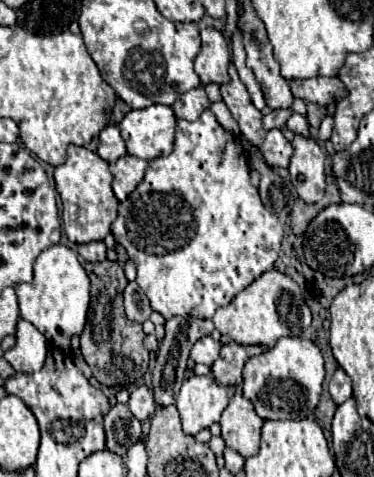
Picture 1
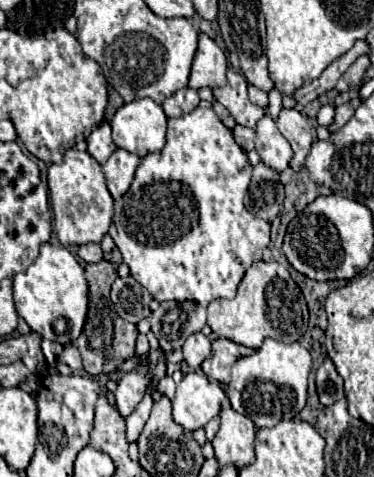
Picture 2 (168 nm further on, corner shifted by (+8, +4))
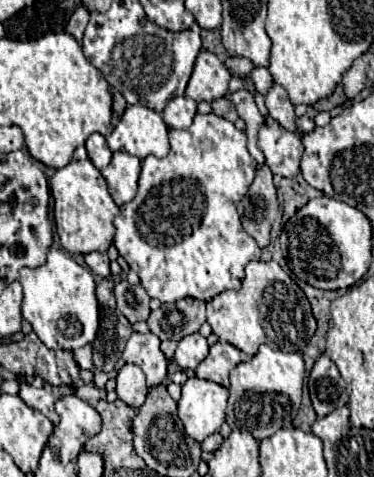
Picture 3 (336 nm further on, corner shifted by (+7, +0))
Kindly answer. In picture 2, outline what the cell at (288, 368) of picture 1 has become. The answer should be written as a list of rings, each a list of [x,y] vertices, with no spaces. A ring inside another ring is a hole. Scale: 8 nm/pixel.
[[[264,339],[264,345],[250,357],[240,357],[232,367],[228,397],[232,409],[254,421],[256,427],[274,427],[282,419],[294,419],[306,405],[306,385],[312,367],[312,357],[298,341],[282,343]]]

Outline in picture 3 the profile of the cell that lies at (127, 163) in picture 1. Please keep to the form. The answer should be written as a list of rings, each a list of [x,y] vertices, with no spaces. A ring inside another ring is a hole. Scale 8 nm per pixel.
[[[115,151],[111,163],[101,173],[109,185],[113,201],[117,205],[123,205],[123,203],[129,203],[137,193],[141,161],[129,153]]]

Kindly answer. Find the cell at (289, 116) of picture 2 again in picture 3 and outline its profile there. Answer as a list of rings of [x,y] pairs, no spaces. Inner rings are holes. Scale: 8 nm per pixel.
[[[273,83],[271,89],[267,91],[265,105],[269,109],[269,115],[275,121],[279,121],[289,131],[297,131],[295,129],[295,111],[293,111],[293,105],[291,105],[291,101],[287,97],[287,91],[279,83]]]

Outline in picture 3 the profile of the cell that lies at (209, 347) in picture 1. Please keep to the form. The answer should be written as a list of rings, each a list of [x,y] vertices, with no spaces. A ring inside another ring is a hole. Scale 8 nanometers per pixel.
[[[191,333],[179,341],[173,361],[181,369],[195,369],[207,357],[207,353],[209,353],[209,345],[205,337],[201,333]]]

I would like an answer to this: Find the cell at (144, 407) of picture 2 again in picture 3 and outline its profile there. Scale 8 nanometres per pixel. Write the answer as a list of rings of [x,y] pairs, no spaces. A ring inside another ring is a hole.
[[[133,333],[121,355],[121,361],[117,363],[117,369],[113,373],[109,373],[107,377],[115,377],[115,373],[121,369],[121,365],[125,365],[125,361],[133,361],[135,365],[139,365],[145,371],[147,387],[165,383],[169,359],[163,355],[159,345],[161,345],[161,341],[153,333],[145,333],[145,335]]]

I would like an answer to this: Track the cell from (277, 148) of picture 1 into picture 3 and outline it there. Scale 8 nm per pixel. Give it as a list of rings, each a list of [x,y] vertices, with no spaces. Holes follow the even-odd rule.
[[[267,117],[259,129],[259,149],[265,153],[273,173],[283,177],[295,177],[299,173],[299,161],[305,151],[301,135],[283,129],[273,117]]]

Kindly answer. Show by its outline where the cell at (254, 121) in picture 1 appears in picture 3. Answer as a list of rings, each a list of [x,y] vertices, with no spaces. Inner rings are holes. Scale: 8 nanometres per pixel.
[[[241,89],[237,93],[231,93],[229,99],[233,101],[233,105],[237,107],[237,113],[239,117],[245,121],[247,129],[245,129],[245,135],[247,135],[247,149],[249,153],[253,155],[255,161],[265,161],[261,149],[257,147],[257,131],[259,131],[259,125],[263,121],[263,115],[259,113],[257,105],[255,105],[255,99],[253,95],[247,91],[247,89]]]

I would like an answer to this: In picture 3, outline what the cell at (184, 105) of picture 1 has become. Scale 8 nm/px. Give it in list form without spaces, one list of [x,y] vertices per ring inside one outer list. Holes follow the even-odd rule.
[[[173,97],[173,101],[167,103],[163,109],[163,121],[169,129],[187,129],[197,113],[197,103],[189,97]]]

